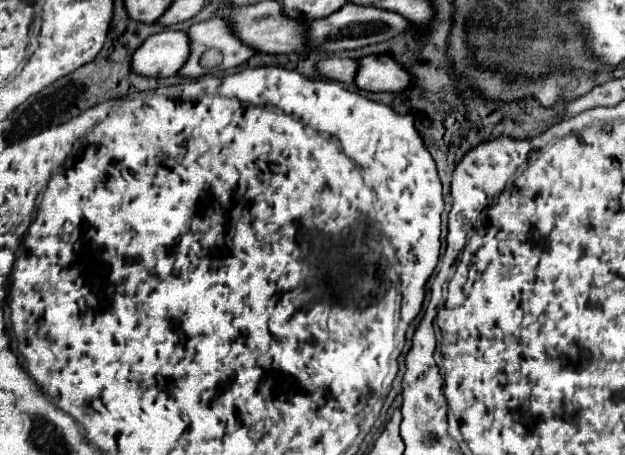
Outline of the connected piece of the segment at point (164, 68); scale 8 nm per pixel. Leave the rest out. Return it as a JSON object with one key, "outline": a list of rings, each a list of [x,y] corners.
{"outline":[[[164,30],[148,36],[132,54],[130,72],[148,78],[176,76],[176,72],[188,60],[188,36],[186,32]]]}

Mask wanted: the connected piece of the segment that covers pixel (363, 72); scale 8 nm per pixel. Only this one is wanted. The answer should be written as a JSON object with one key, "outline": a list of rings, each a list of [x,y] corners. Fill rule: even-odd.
{"outline":[[[364,56],[358,58],[354,84],[368,92],[400,92],[408,84],[408,74],[390,56]]]}

